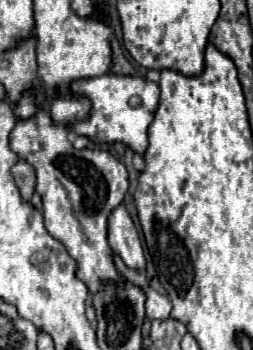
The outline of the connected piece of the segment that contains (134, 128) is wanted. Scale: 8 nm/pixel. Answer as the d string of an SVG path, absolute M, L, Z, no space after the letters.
M101 75L91 79L81 79L71 85L71 91L85 95L91 99L93 107L85 121L73 123L69 129L77 135L91 137L99 143L115 143L121 141L131 147L135 153L143 155L147 149L147 127L155 115L155 107L159 103L159 87L157 83L145 81L141 77L121 77L121 75Z

